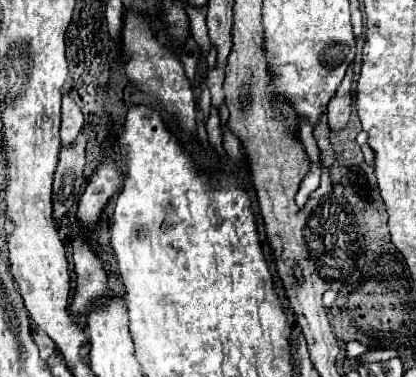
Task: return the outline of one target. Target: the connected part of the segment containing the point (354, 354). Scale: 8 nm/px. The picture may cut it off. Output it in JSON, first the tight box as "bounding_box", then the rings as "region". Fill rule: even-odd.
{"bounding_box":[346,340,374,358],"region":[[[352,340],[352,342],[346,344],[346,356],[348,356],[348,358],[358,358],[358,356],[362,356],[364,352],[368,352],[368,350],[372,350],[372,348],[374,348],[374,346],[364,346],[364,344]]]}

